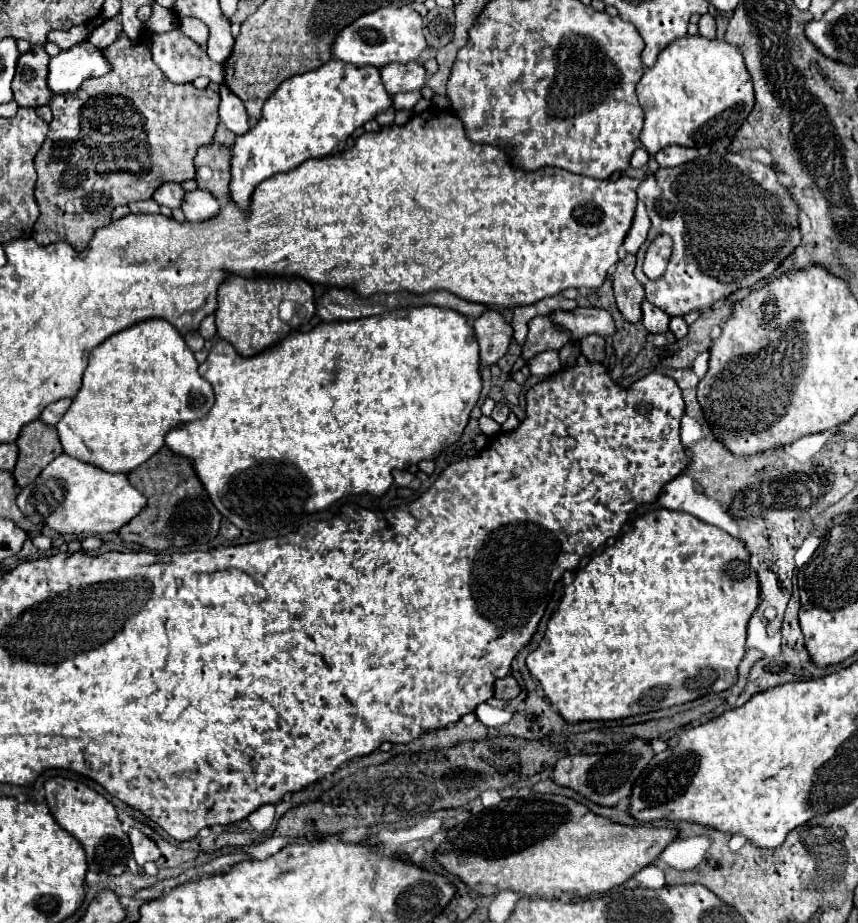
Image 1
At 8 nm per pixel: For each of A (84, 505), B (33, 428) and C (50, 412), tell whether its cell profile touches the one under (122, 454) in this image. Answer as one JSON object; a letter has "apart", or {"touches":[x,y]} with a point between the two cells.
{"A":{"touches":[94,465]},"B":{"touches":[59,439]},"C":{"touches":[65,412]}}

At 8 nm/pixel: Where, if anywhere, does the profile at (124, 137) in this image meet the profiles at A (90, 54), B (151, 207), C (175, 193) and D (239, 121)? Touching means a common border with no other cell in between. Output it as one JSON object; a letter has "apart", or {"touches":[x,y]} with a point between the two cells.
{"A":{"touches":[90,77]},"B":{"touches":[140,200]},"C":{"touches":[164,183]},"D":{"touches":[218,106]}}

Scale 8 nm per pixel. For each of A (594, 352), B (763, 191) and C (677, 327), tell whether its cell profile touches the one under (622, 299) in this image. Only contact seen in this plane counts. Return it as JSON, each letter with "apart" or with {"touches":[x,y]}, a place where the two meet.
{"A":"apart","B":{"touches":[637,278]},"C":"apart"}

